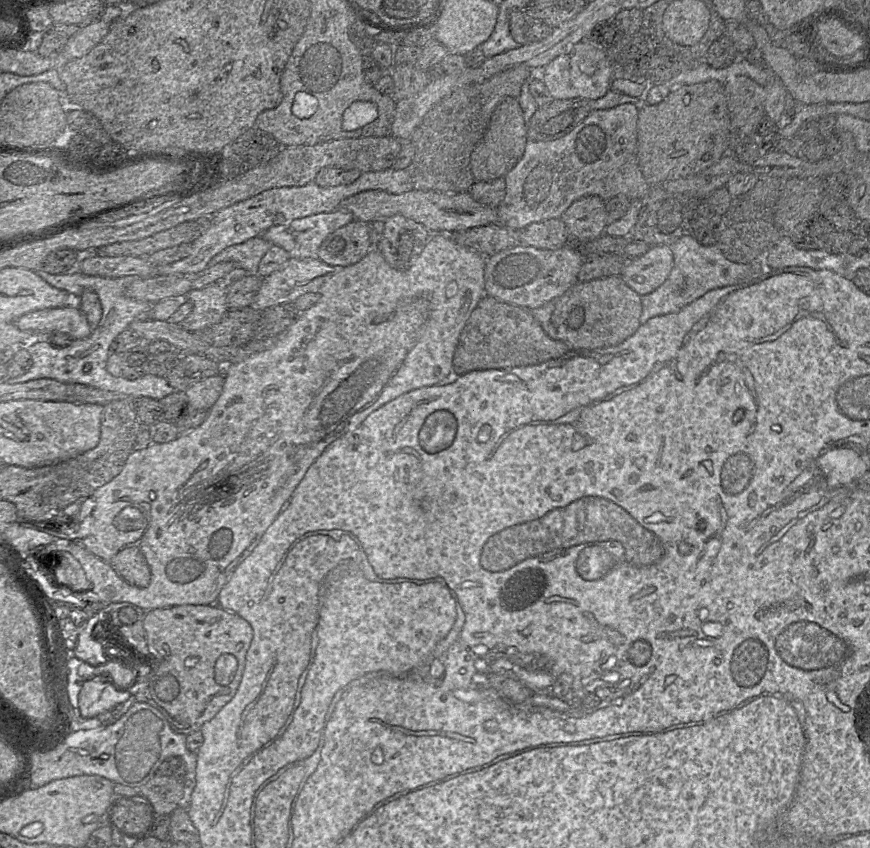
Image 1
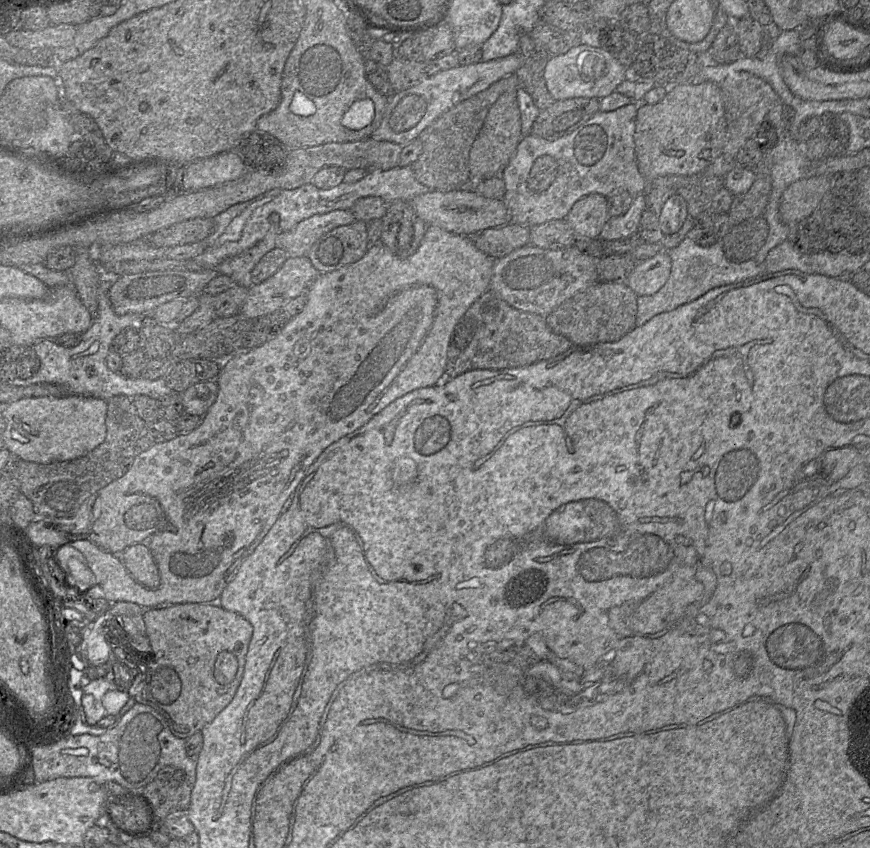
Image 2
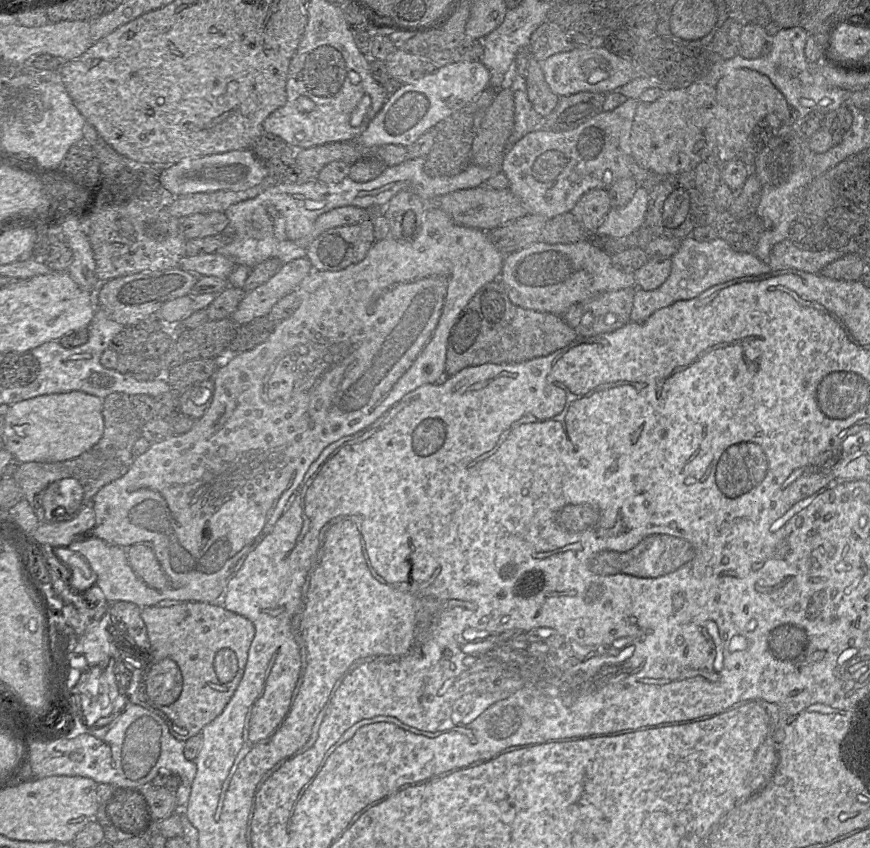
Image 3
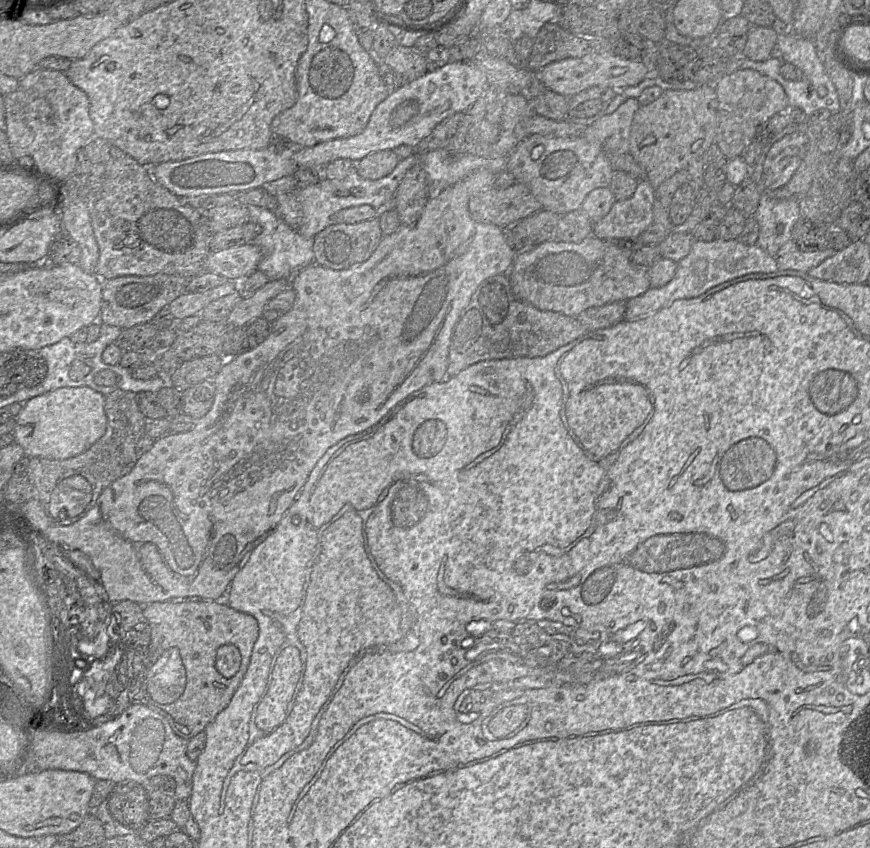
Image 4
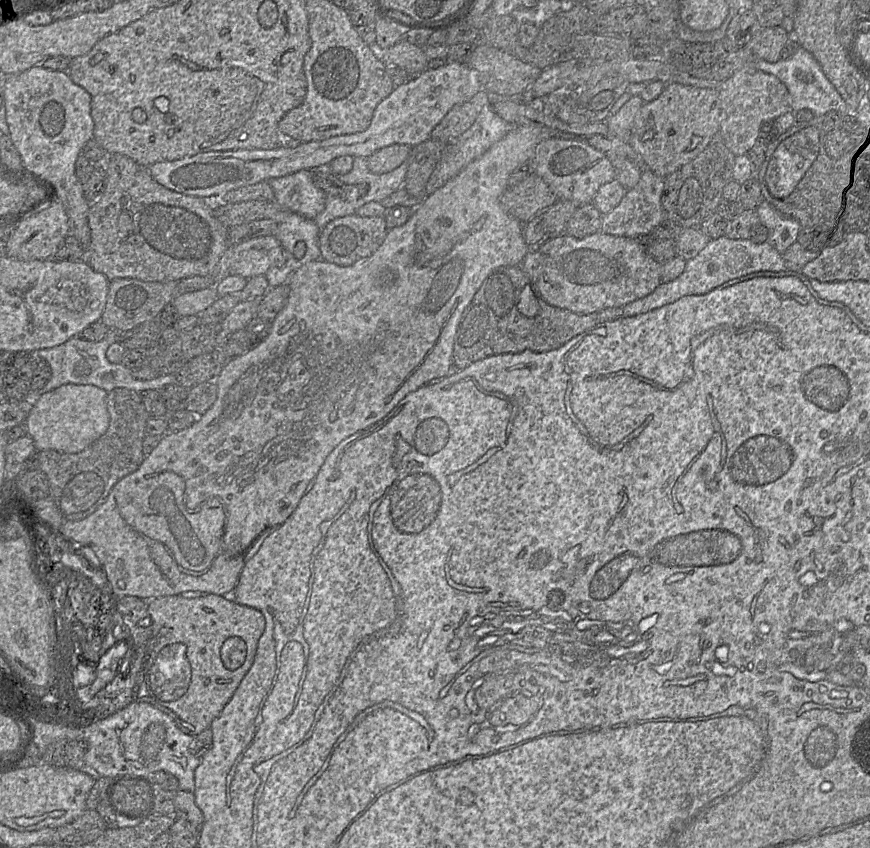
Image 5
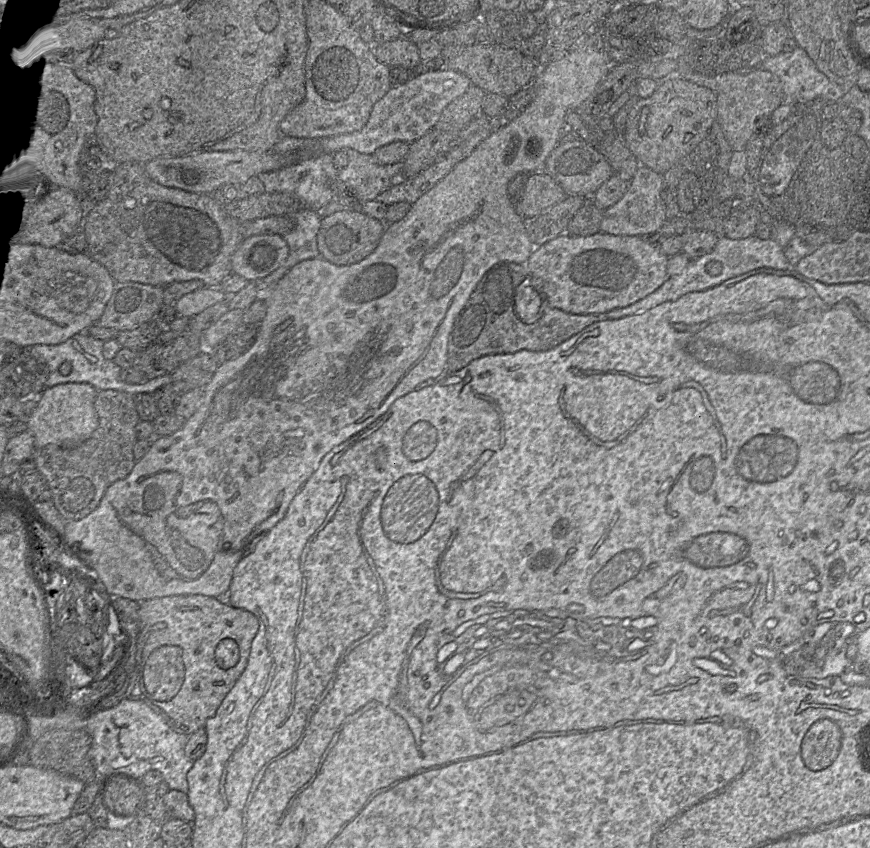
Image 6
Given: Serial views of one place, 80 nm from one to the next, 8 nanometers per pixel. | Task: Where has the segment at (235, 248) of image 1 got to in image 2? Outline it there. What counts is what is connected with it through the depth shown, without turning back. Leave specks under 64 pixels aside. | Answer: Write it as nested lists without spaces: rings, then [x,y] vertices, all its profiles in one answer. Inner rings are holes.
[[[272,213],[270,216],[270,228],[261,241],[259,241],[253,247],[243,251],[242,253],[225,259],[223,262],[218,264],[217,267],[209,269],[216,269],[219,274],[229,276],[234,281],[235,285],[250,288],[253,285],[251,279],[251,272],[253,268],[267,252],[274,249],[276,246],[277,236],[279,235],[279,232],[282,232],[279,228],[279,222],[279,215],[277,213]]]

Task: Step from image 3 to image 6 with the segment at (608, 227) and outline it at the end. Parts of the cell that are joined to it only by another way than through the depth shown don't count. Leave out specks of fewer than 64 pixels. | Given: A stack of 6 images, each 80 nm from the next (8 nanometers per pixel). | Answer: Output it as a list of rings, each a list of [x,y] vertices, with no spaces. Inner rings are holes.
[[[640,165],[623,197],[604,210],[600,231],[625,236],[642,236],[659,232],[660,228],[668,220],[667,210],[661,197],[662,184],[662,174]]]

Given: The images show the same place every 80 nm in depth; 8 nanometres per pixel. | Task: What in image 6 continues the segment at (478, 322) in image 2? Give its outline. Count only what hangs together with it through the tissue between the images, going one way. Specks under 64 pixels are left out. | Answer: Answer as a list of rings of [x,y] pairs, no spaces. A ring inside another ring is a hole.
[[[499,262],[491,267],[482,277],[480,282],[477,284],[473,293],[471,294],[468,302],[463,308],[459,318],[456,321],[452,334],[448,340],[448,350],[447,350],[447,363],[446,372],[456,372],[465,366],[467,366],[471,361],[489,354],[501,354],[501,353],[515,353],[520,350],[531,350],[531,351],[546,351],[550,350],[565,340],[569,339],[573,335],[581,332],[584,328],[591,325],[592,323],[600,321],[604,318],[604,314],[572,314],[562,311],[558,308],[553,308],[549,305],[545,297],[537,290],[537,281],[532,277],[526,263],[514,263],[514,262]]]

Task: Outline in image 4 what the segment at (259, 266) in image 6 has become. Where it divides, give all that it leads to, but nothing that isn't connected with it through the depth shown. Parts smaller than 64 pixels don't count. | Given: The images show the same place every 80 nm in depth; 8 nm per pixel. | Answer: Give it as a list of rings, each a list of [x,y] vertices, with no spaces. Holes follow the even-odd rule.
[[[247,243],[211,251],[206,259],[206,271],[223,276],[227,280],[242,281],[257,270],[260,259],[260,249],[253,243]]]

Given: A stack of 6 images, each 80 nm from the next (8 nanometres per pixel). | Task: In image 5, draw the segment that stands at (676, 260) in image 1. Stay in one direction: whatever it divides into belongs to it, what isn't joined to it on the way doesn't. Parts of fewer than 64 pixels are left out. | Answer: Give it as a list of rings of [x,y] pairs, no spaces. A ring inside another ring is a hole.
[[[721,236],[710,240],[697,256],[687,260],[684,271],[677,278],[669,282],[662,282],[649,295],[624,305],[622,317],[646,313],[687,295],[708,293],[732,279],[759,271],[786,271],[783,255],[768,242],[755,243],[750,239],[735,240]]]

